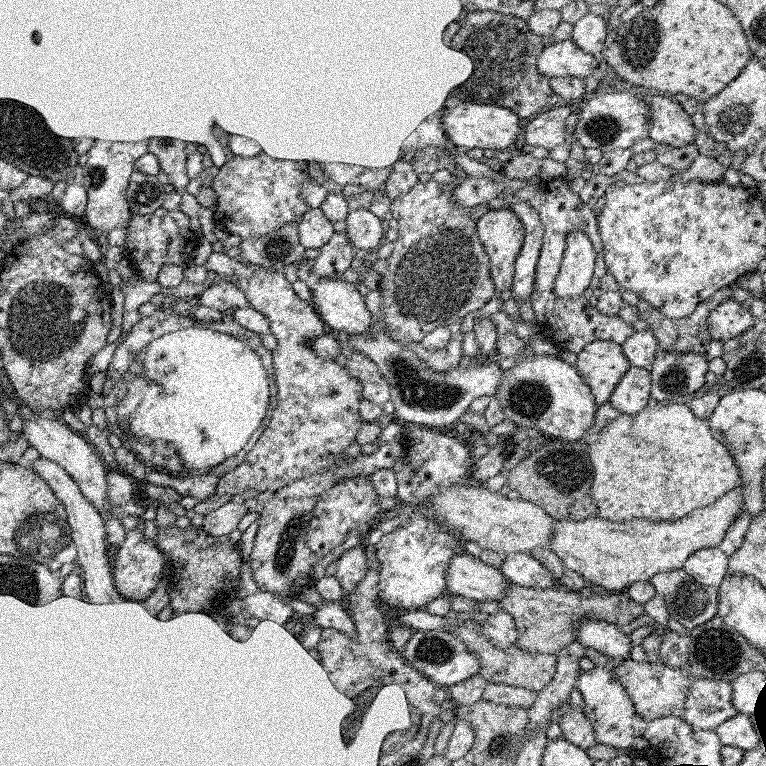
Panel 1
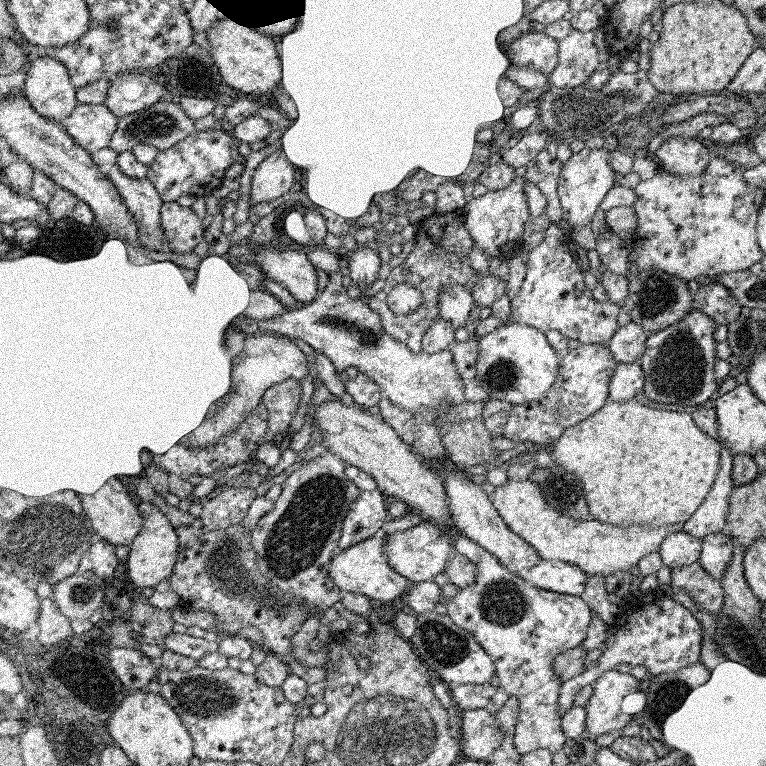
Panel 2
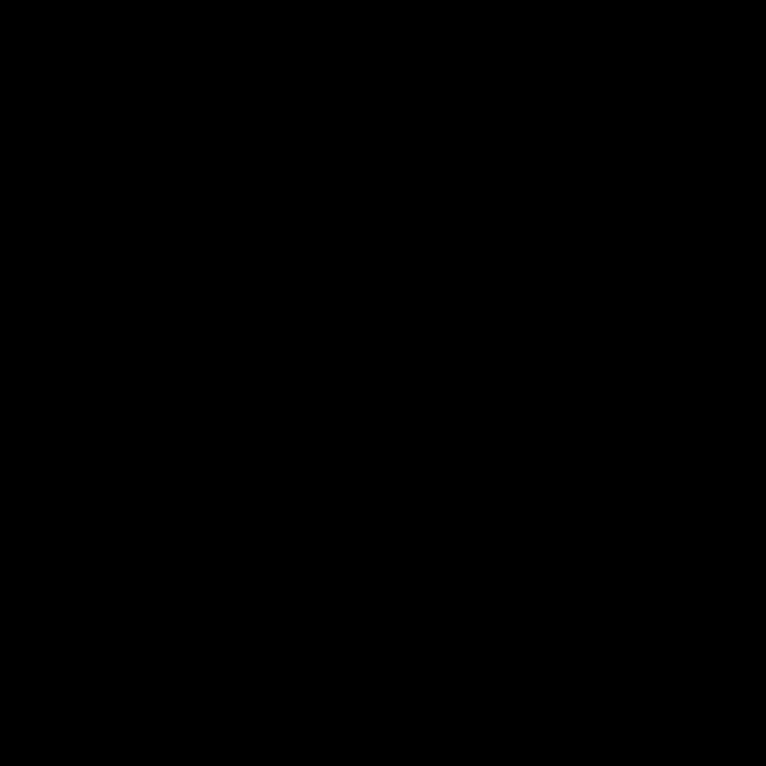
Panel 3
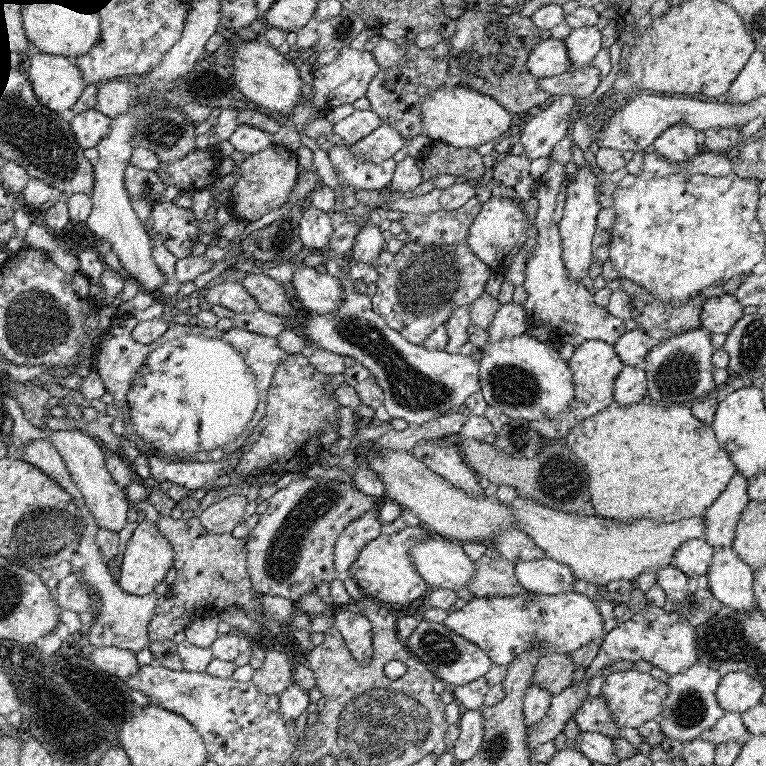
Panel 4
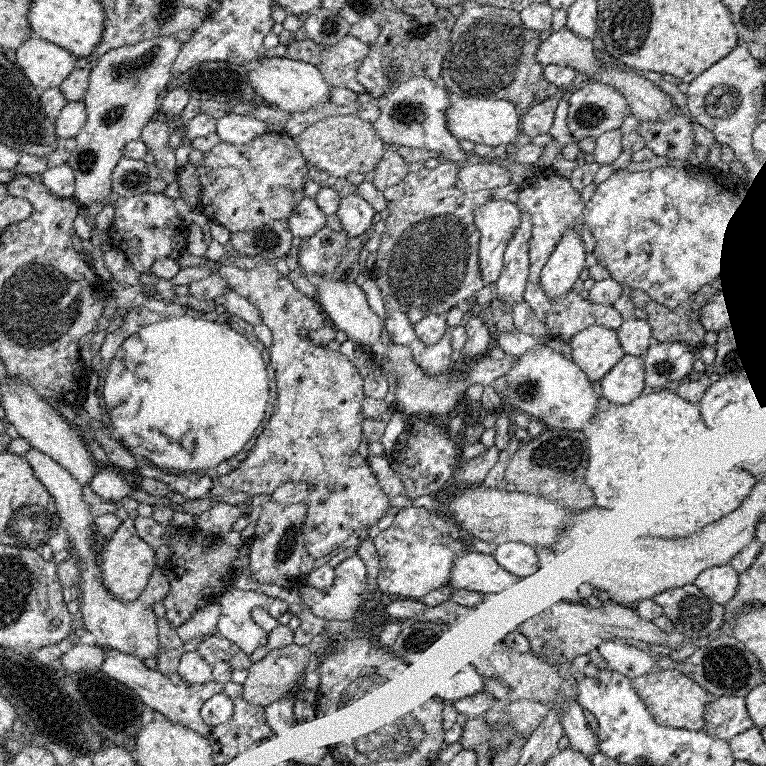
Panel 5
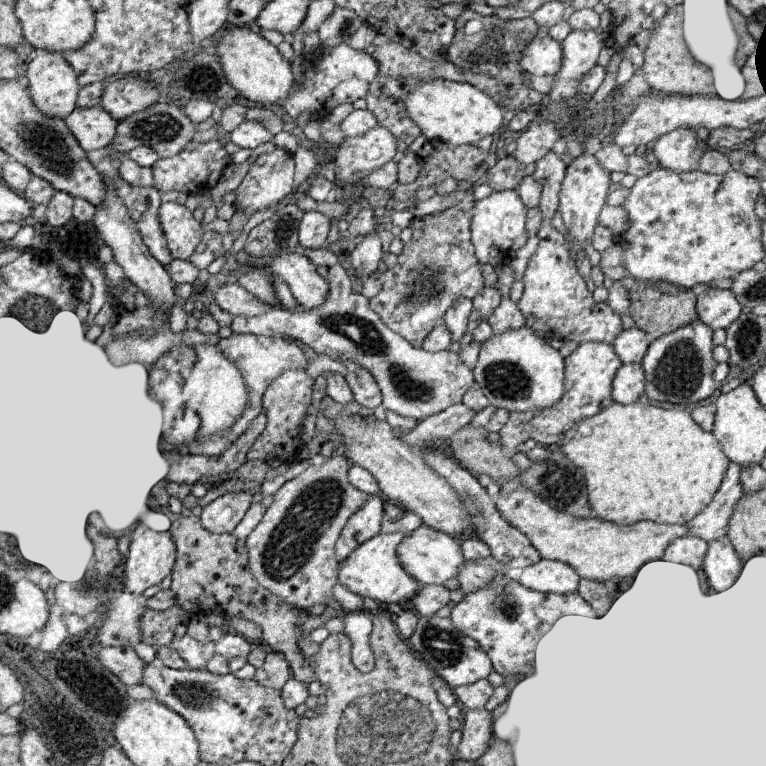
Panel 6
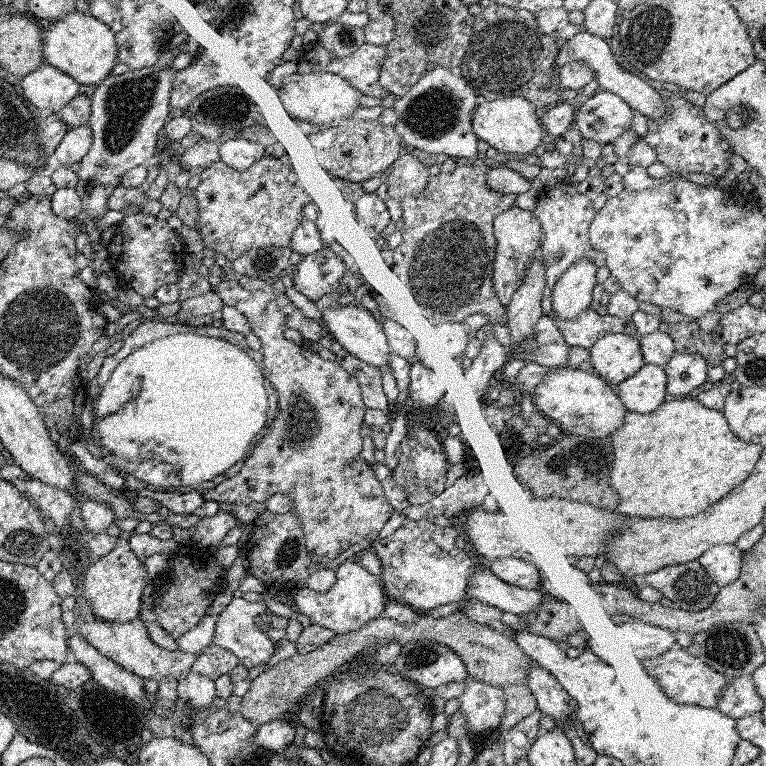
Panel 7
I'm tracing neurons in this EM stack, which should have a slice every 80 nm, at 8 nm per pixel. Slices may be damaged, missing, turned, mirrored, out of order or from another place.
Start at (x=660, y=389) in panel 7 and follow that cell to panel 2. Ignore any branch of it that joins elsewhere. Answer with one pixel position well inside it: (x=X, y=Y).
(x=627, y=381)

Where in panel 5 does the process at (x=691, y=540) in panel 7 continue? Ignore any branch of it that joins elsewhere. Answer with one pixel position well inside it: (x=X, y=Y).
(x=630, y=570)

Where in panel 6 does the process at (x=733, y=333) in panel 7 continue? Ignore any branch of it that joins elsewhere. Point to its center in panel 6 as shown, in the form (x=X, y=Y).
(x=718, y=310)

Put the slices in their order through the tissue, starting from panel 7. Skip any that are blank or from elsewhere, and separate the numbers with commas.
7, 5, 1, 4, 6, 2

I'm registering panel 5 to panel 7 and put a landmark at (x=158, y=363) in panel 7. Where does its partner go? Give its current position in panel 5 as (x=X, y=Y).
(x=161, y=345)

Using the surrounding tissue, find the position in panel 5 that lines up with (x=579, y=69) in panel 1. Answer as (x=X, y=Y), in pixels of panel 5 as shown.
(x=572, y=58)

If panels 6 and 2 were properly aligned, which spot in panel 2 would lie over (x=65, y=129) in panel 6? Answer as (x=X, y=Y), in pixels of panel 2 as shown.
(x=65, y=129)

